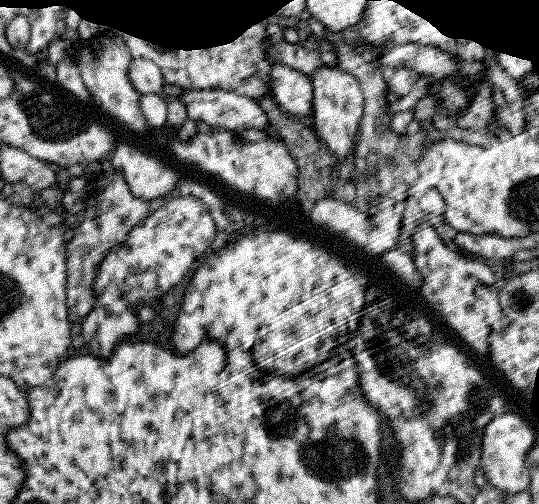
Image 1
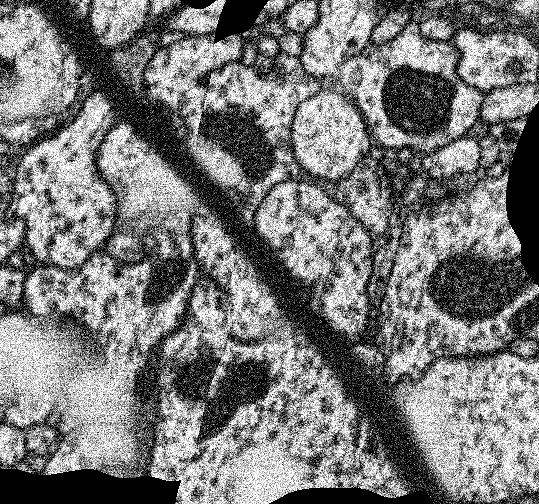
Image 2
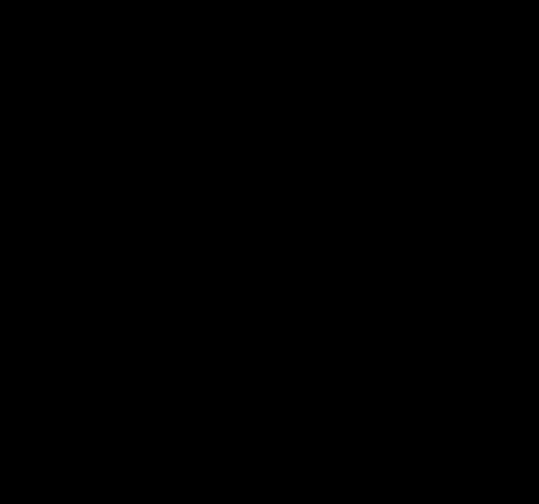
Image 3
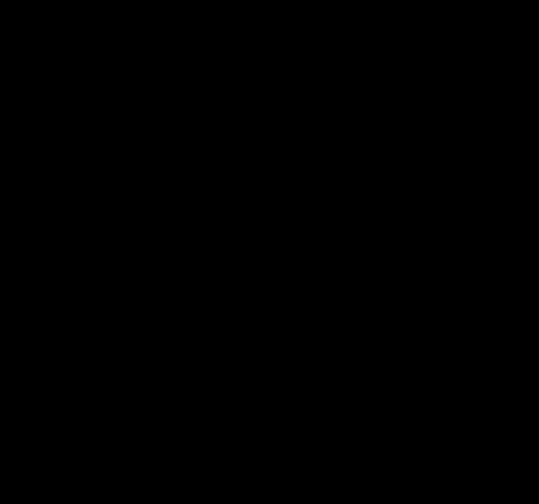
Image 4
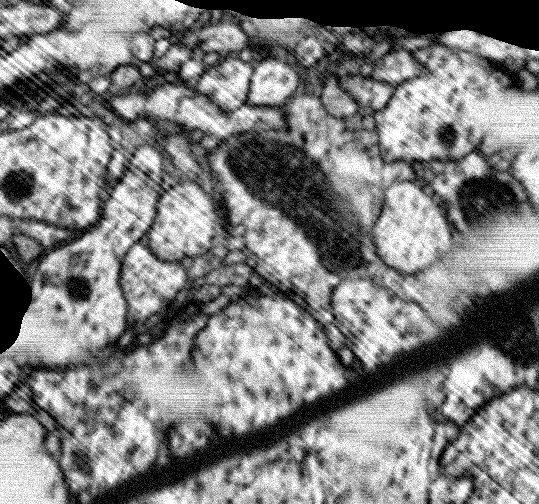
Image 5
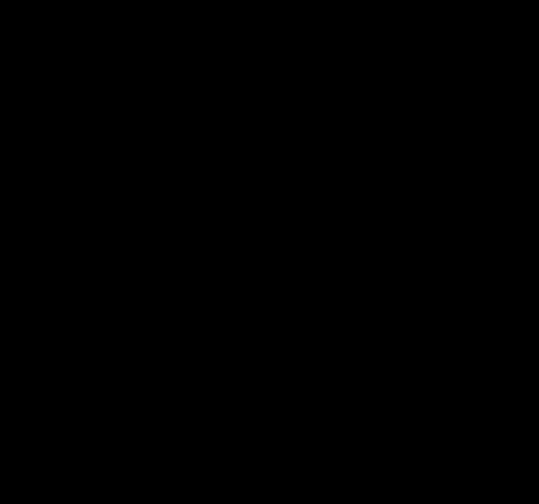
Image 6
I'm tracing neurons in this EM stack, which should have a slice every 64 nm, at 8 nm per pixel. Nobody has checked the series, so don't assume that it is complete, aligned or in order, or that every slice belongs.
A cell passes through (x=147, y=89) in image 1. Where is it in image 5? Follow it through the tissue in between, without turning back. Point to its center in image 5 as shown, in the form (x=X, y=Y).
(x=371, y=94)

